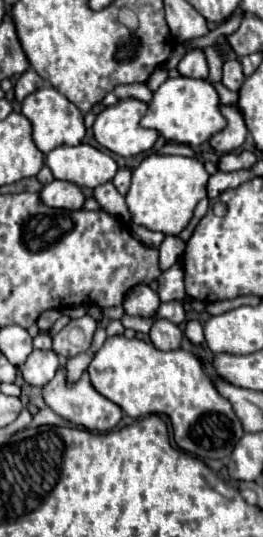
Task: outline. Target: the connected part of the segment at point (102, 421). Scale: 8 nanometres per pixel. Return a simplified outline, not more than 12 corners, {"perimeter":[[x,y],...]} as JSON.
{"perimeter":[[66,368],[42,386],[52,412],[86,430],[112,430],[122,408]]}

